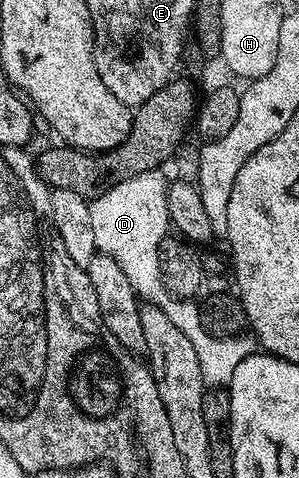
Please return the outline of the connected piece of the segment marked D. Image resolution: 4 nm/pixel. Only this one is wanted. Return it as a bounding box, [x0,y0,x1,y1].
[89,169,255,388]

